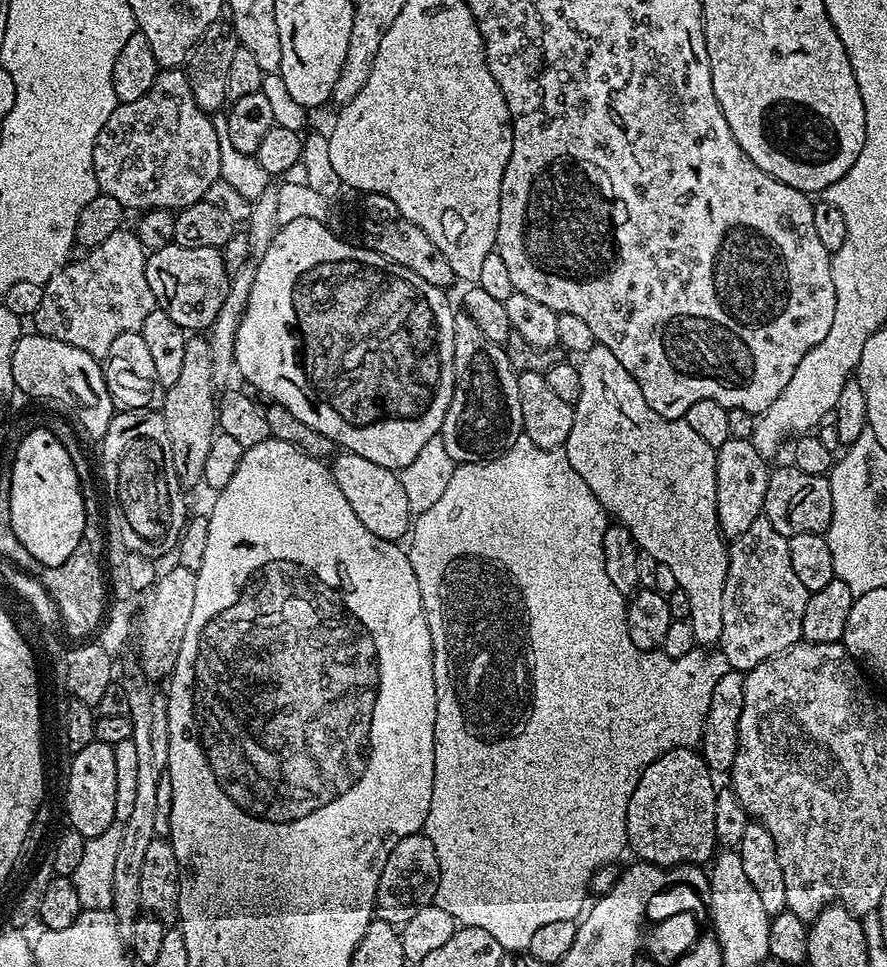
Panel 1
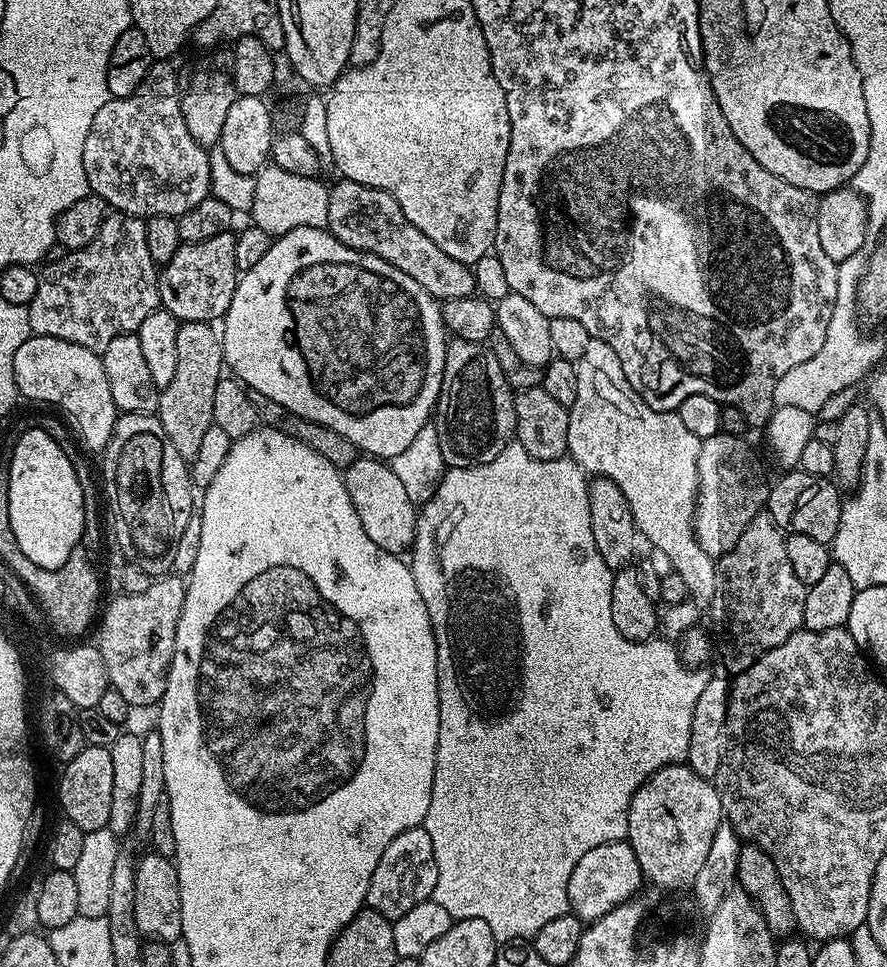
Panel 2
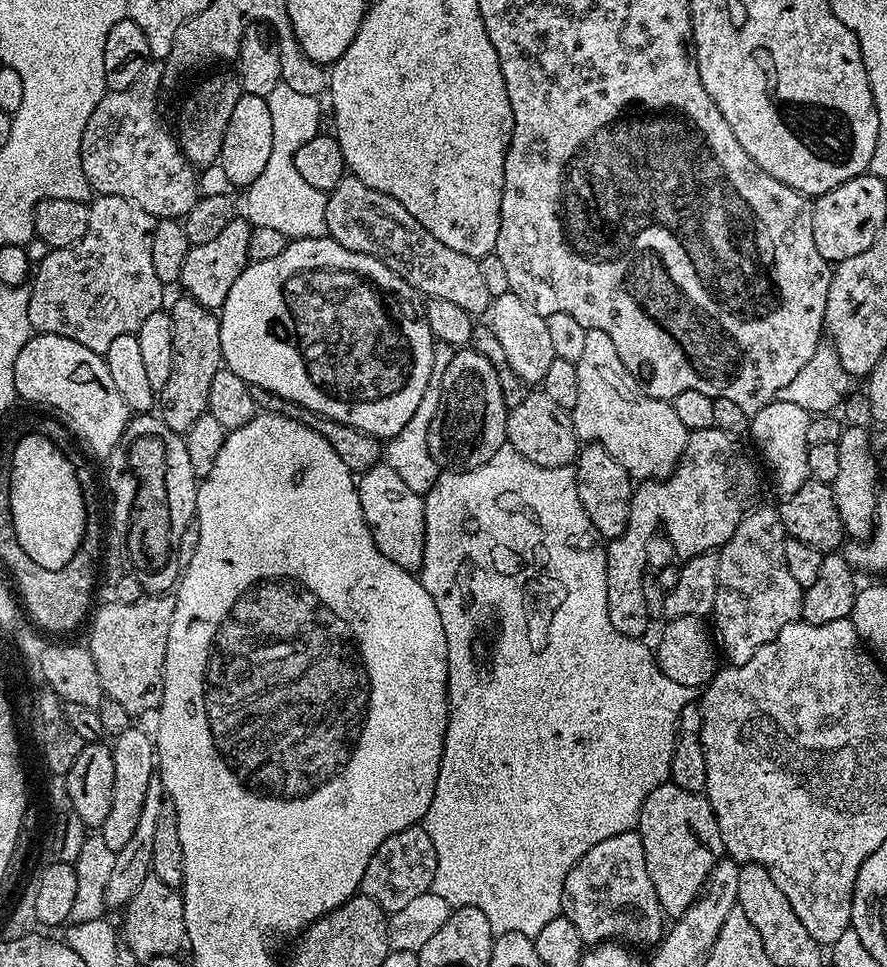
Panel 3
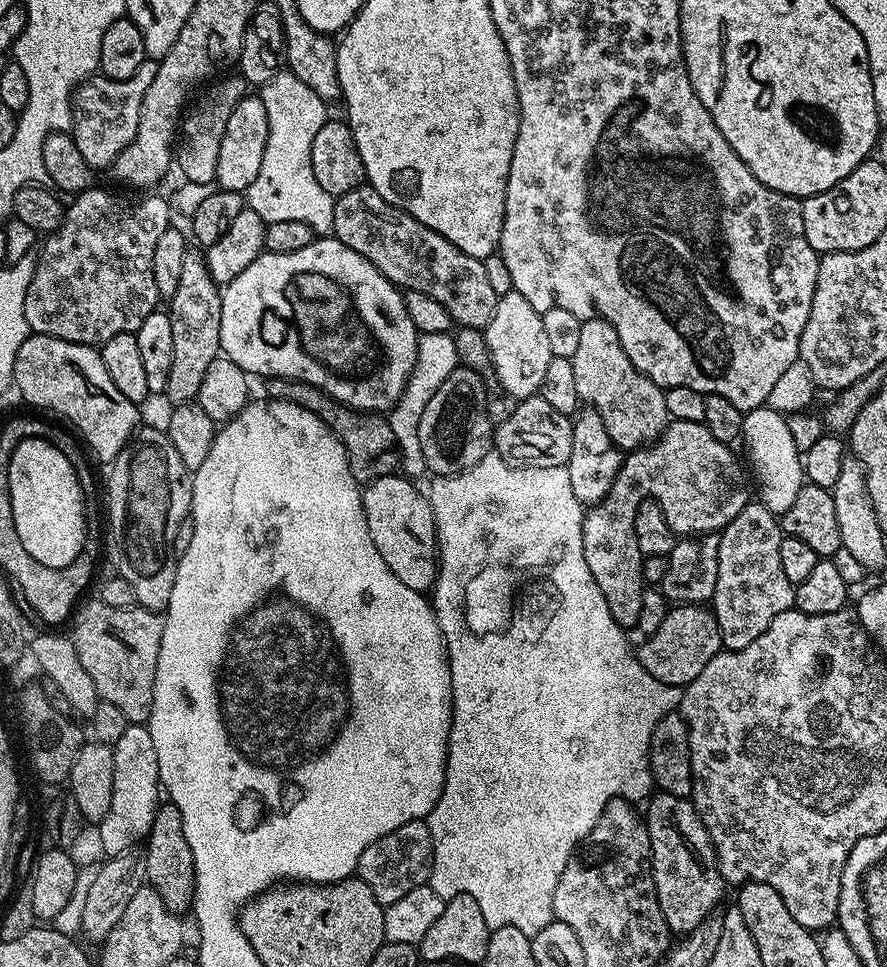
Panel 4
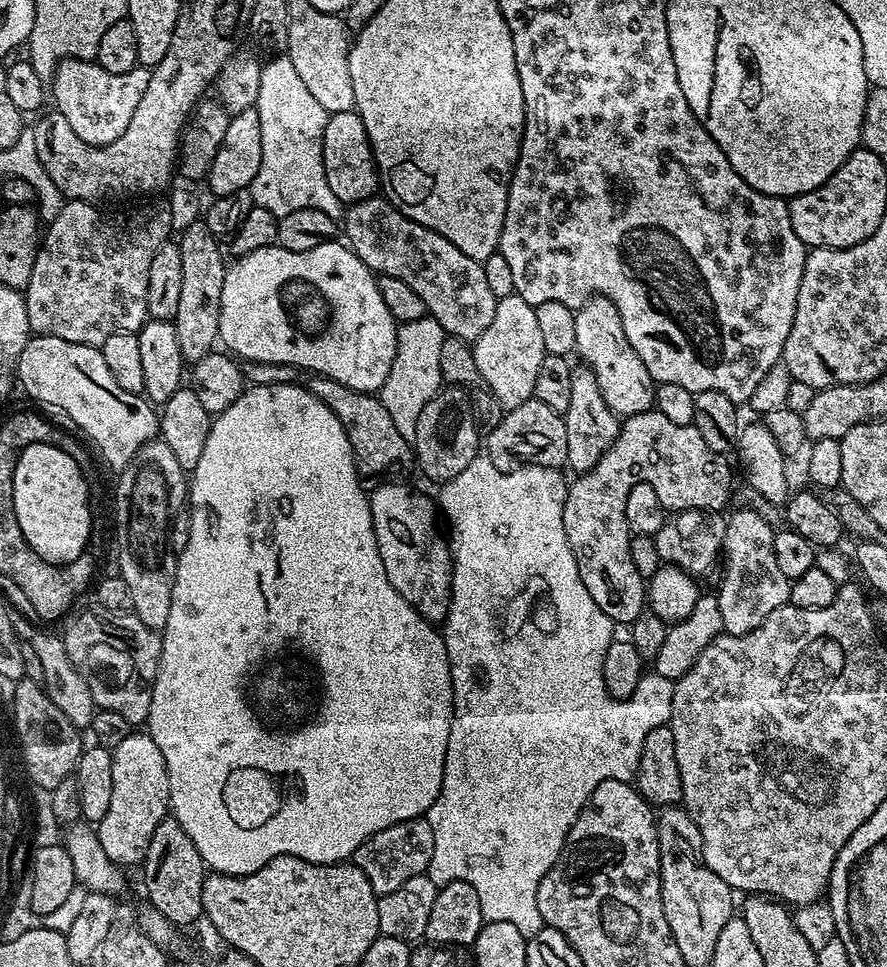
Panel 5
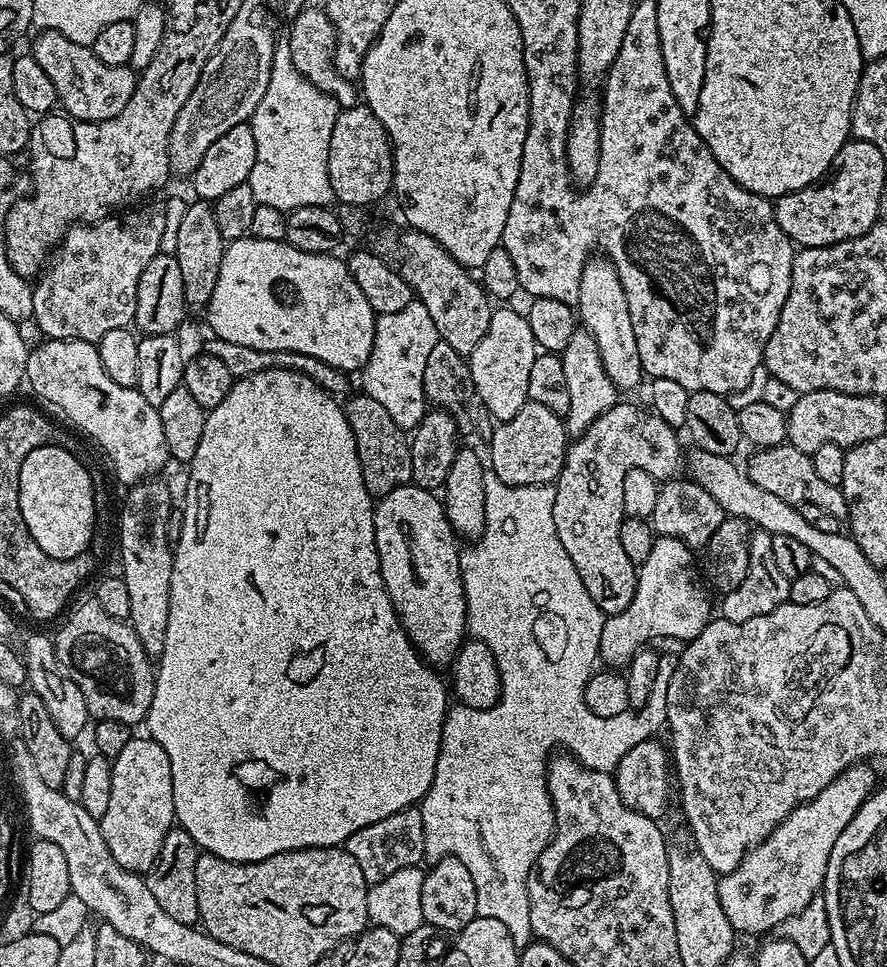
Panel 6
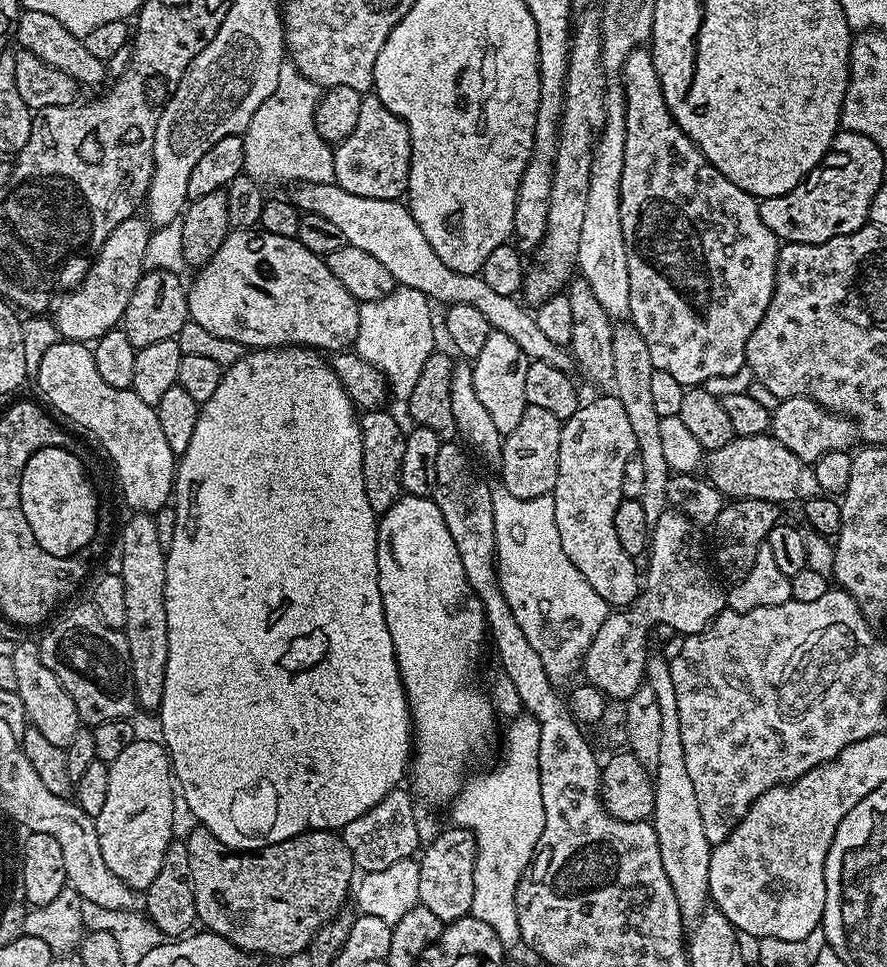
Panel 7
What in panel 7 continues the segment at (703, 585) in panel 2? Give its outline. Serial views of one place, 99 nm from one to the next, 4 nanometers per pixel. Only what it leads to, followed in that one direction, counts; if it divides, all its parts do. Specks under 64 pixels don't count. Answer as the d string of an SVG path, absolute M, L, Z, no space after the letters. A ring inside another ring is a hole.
M620 86L608 89L604 97L606 118L596 140L594 158L590 166L590 199L586 201L586 218L582 221L582 238L578 238L579 275L585 278L602 309L611 318L628 316L630 310L630 270L626 266L626 242L622 238L622 210L620 183L624 173L626 154L626 106L624 90Z

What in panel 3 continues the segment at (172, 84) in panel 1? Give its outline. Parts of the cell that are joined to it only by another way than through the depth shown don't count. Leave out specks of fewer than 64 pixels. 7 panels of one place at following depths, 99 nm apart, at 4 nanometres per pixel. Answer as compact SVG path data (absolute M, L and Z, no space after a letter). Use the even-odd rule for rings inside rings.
M150 62L136 81L126 90L108 92L94 106L94 114L90 114L90 122L86 122L86 130L82 134L80 157L82 170L90 182L93 193L102 196L121 196L146 210L146 214L157 218L182 218L194 206L201 195L198 183L198 172L184 157L180 149L180 141L164 124L160 124L160 108L156 103L160 100L160 83L166 80L166 68L163 63Z

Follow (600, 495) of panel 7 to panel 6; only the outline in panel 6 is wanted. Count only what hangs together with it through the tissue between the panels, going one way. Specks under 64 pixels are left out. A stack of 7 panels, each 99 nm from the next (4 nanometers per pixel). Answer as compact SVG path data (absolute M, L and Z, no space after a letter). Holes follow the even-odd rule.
M619 402L615 404L614 407L606 410L606 412L602 414L601 417L598 417L584 433L575 437L575 439L569 443L568 453L564 459L560 477L554 482L556 490L554 494L554 530L558 534L558 542L562 542L562 546L566 546L566 554L570 554L570 562L574 562L574 570L578 570L578 578L582 578L582 586L586 586L590 598L594 598L596 605L604 611L605 617L613 616L622 610L626 610L626 606L630 606L630 602L634 598L634 590L636 589L636 574L638 568L637 565L630 562L630 558L626 558L626 553L622 551L622 534L620 533L622 530L622 522L625 518L622 504L622 482L624 477L626 477L626 472L628 470L633 470L634 467L641 467L642 470L646 470L647 474L652 475L656 481L663 482L679 477L686 464L685 453L682 451L682 448L680 452L680 440L676 437L679 436L677 429L671 428L666 422L662 422L662 418L656 415L655 412L649 410L647 407L644 408L639 408L636 404Z

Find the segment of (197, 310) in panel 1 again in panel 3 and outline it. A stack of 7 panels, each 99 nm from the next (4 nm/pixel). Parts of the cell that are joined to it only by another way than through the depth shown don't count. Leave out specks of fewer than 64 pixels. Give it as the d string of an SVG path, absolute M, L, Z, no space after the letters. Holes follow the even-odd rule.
M237 214L212 241L191 245L186 254L186 262L182 262L179 287L184 287L188 291L185 293L202 306L213 310L223 308L226 294L230 294L230 286L238 282L242 270L250 263L248 251L252 230L253 225L243 215Z

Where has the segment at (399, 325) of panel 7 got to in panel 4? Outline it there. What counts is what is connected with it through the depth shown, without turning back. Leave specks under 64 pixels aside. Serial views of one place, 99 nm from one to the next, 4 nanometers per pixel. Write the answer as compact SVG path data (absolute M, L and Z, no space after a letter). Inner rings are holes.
M448 332L421 335L418 342L416 365L410 374L406 390L400 395L396 407L386 416L390 430L394 430L394 438L400 447L400 468L405 477L417 478L416 476L425 475L422 442L418 442L418 422L422 422L422 410L426 410L430 398L438 394L438 386L442 386L442 382L450 378L450 374L459 364L460 359L454 350L454 335Z

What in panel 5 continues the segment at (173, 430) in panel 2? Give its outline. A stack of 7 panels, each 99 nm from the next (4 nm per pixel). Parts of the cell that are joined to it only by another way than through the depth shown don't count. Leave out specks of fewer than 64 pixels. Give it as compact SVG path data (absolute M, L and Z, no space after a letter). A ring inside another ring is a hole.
M195 222L186 226L179 233L178 243L182 254L182 291L178 297L178 310L174 317L176 333L178 334L178 350L182 350L185 362L201 360L207 352L217 347L220 339L220 307L222 306L222 288L228 273L226 259L220 253L221 241L214 235L203 222Z

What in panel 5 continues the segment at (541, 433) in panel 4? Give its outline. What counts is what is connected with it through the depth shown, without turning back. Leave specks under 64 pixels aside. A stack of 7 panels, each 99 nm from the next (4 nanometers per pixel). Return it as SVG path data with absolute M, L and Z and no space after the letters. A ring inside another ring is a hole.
M530 399L522 402L522 406L507 409L503 413L504 417L492 428L492 433L486 436L486 455L494 462L494 466L505 470L523 466L526 464L537 464L547 468L563 469L567 465L567 444L566 444L566 426L561 413L550 410L546 402L538 402Z

